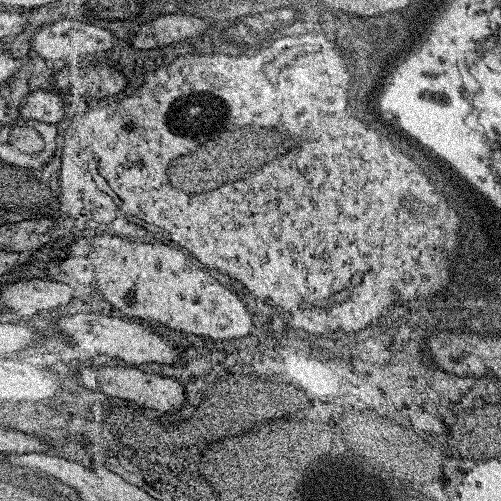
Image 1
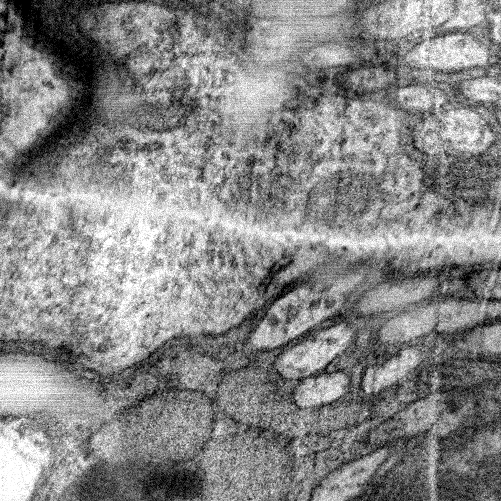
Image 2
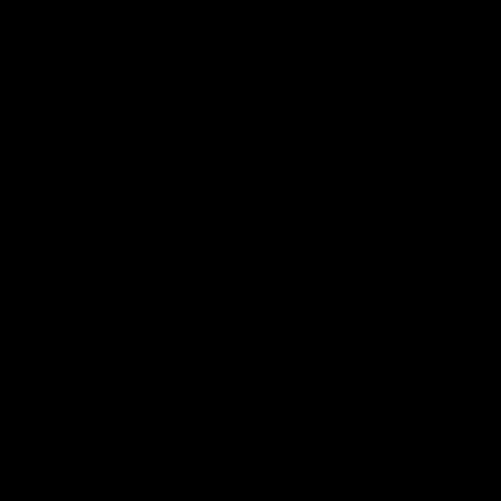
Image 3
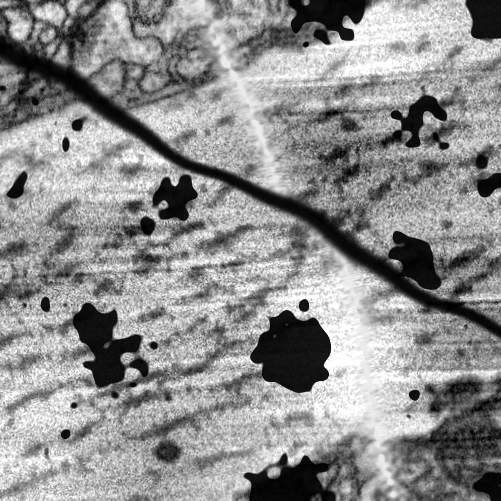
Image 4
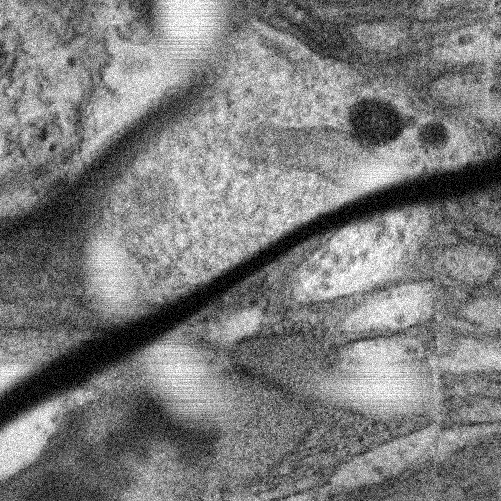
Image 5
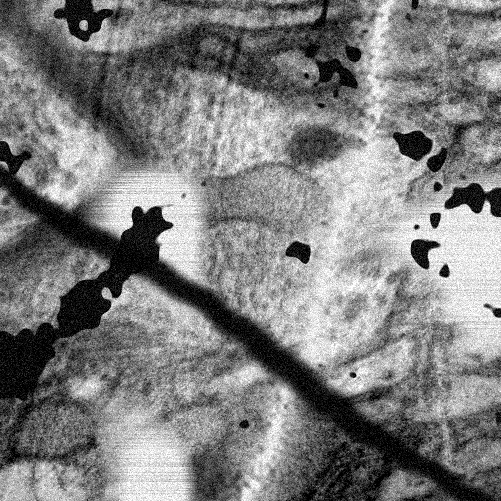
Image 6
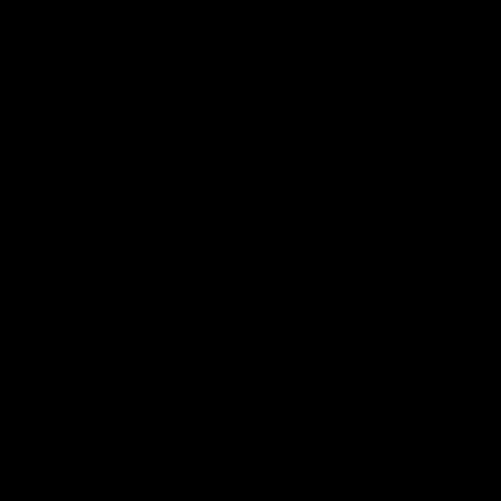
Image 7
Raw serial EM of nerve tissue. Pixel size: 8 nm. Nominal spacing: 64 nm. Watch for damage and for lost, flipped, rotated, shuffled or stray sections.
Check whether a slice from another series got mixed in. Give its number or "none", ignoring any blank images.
4

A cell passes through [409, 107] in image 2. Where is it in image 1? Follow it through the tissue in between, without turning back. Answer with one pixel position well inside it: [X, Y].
[46, 107]

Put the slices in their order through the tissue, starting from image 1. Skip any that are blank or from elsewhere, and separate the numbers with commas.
1, 5, 6, 2

